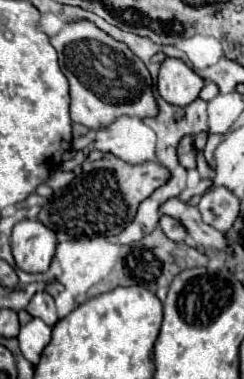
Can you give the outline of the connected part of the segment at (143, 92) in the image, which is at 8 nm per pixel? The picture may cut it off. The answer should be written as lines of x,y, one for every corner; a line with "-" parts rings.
74,20
50,38
58,52
60,68
70,80
70,116
74,122
90,130
106,128
120,116
154,118
158,102
154,96
154,80
144,62
130,52
124,42
114,40
90,20

